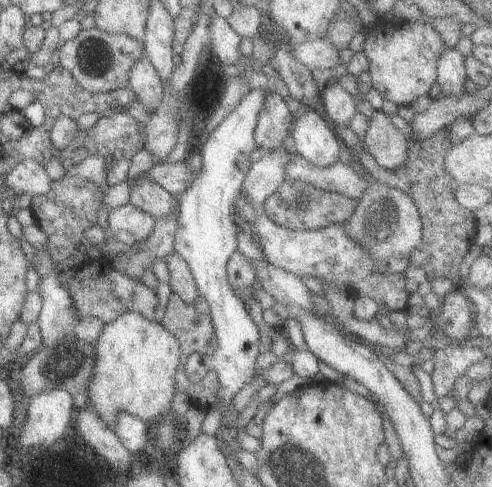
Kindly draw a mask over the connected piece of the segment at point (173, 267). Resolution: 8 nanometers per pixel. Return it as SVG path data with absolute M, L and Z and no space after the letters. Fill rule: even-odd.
M173 250L164 260L170 273L170 289L175 293L183 302L193 305L196 300L203 300L203 297L198 294L196 284L191 276L190 270L186 262L178 256Z

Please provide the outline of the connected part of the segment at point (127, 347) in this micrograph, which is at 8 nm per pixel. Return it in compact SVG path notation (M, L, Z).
M128 311L114 321L105 324L103 332L95 342L95 366L89 384L89 402L86 408L94 410L104 423L112 428L121 411L140 418L144 423L154 424L167 415L172 415L171 403L178 390L177 372L180 365L181 343L179 339L160 323L146 319L135 311Z

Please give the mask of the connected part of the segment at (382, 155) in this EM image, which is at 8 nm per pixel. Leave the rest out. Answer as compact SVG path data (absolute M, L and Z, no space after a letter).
M383 111L374 112L362 141L364 150L381 167L402 171L409 157L408 135L397 129Z

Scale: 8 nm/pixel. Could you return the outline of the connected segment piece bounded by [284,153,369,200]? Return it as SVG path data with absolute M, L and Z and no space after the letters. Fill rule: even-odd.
M297 153L287 154L284 174L286 179L302 180L314 188L340 193L354 200L360 200L369 183L354 170L351 163L337 161L328 167L316 167Z

